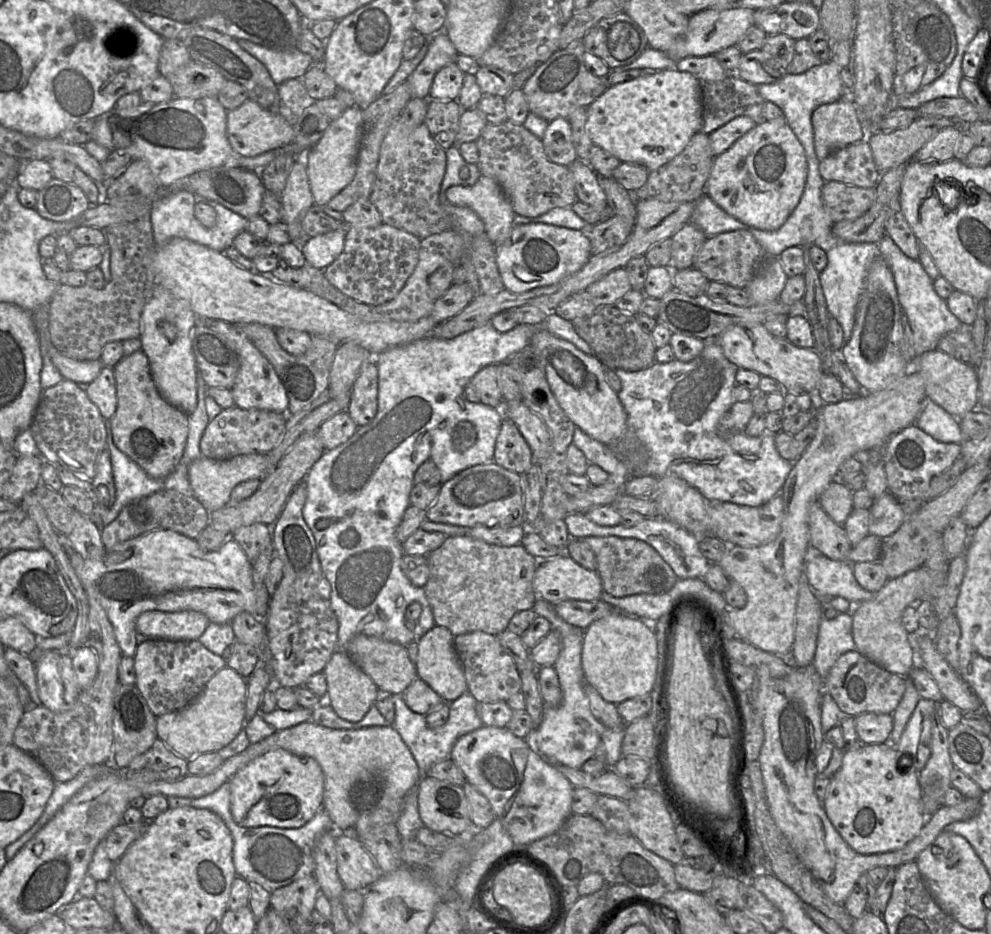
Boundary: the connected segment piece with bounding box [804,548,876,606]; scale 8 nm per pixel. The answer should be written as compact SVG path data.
M813 548L804 563L804 578L820 596L841 596L854 606L871 600L876 594L860 586L850 561L830 559Z

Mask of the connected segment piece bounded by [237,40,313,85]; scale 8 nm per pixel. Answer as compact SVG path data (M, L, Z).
M248 40L237 41L241 48L266 67L276 85L289 79L302 79L305 72L313 65L312 57L297 48L279 51Z

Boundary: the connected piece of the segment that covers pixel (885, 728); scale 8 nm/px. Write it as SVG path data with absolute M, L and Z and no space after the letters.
M865 712L854 716L855 729L863 744L886 743L893 728L892 714Z

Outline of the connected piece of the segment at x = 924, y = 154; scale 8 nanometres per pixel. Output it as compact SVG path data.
M948 126L931 138L914 158L920 162L943 162L954 158L960 126Z

